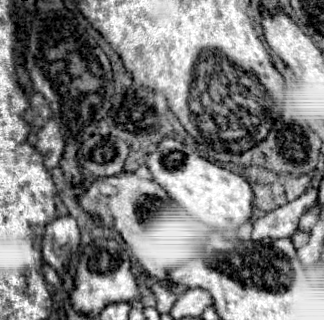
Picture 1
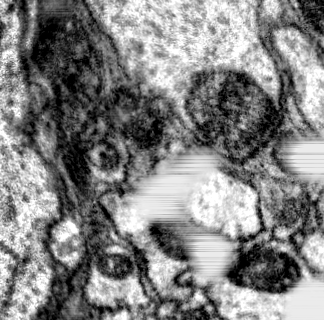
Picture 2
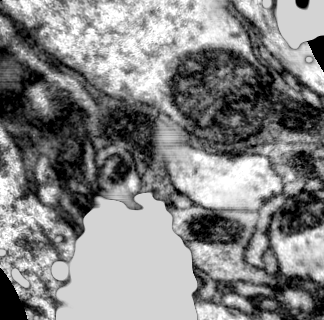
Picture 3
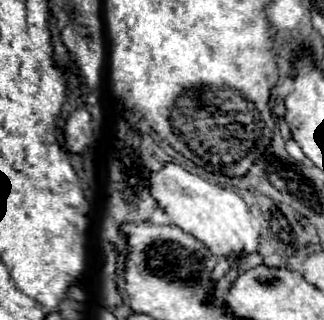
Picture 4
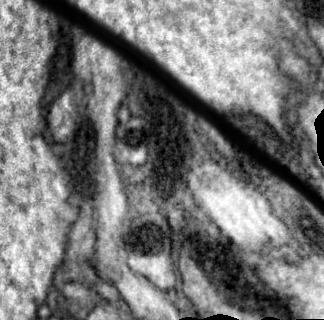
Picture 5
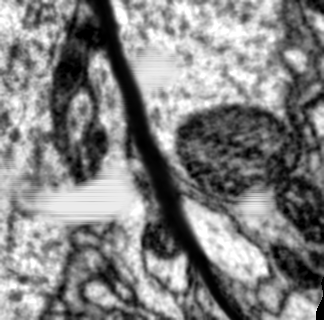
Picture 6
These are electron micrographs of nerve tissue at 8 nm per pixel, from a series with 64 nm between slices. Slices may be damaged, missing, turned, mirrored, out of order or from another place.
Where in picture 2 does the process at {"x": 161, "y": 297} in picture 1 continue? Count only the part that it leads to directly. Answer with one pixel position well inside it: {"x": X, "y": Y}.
{"x": 165, "y": 310}

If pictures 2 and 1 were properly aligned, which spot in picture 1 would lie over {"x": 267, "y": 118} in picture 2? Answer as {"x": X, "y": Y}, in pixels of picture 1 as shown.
{"x": 276, "y": 115}

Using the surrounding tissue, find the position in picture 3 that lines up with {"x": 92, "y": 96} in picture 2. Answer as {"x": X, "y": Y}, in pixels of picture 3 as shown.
{"x": 78, "y": 123}

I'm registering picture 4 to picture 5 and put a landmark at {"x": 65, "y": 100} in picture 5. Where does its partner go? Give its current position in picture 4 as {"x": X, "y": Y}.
{"x": 83, "y": 111}

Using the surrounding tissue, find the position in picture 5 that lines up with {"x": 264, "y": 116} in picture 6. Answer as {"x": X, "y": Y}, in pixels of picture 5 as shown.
{"x": 265, "y": 125}

